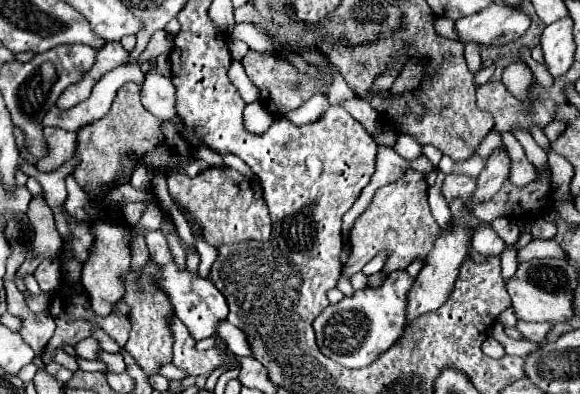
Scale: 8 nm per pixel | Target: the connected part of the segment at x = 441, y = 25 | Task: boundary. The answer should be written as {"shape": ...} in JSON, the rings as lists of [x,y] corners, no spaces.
{"shape":[[[439,17],[439,19],[435,21],[435,33],[441,35],[441,37],[447,37],[447,39],[449,39],[449,37],[453,39],[453,37],[457,37],[457,35],[453,33],[453,31],[455,31],[453,25],[455,25],[453,21],[449,21],[449,19],[445,19],[445,17]]]}

